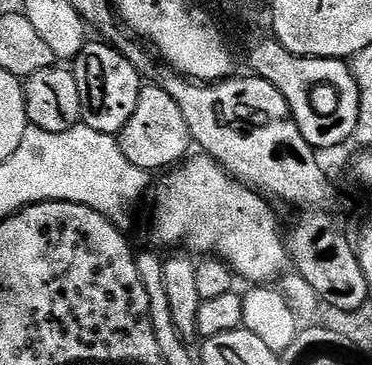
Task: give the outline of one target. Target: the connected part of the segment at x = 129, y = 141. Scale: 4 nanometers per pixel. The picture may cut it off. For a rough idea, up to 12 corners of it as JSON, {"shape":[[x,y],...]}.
{"shape":[[142,86],[119,142],[150,173],[178,166],[194,146],[179,105]]}

